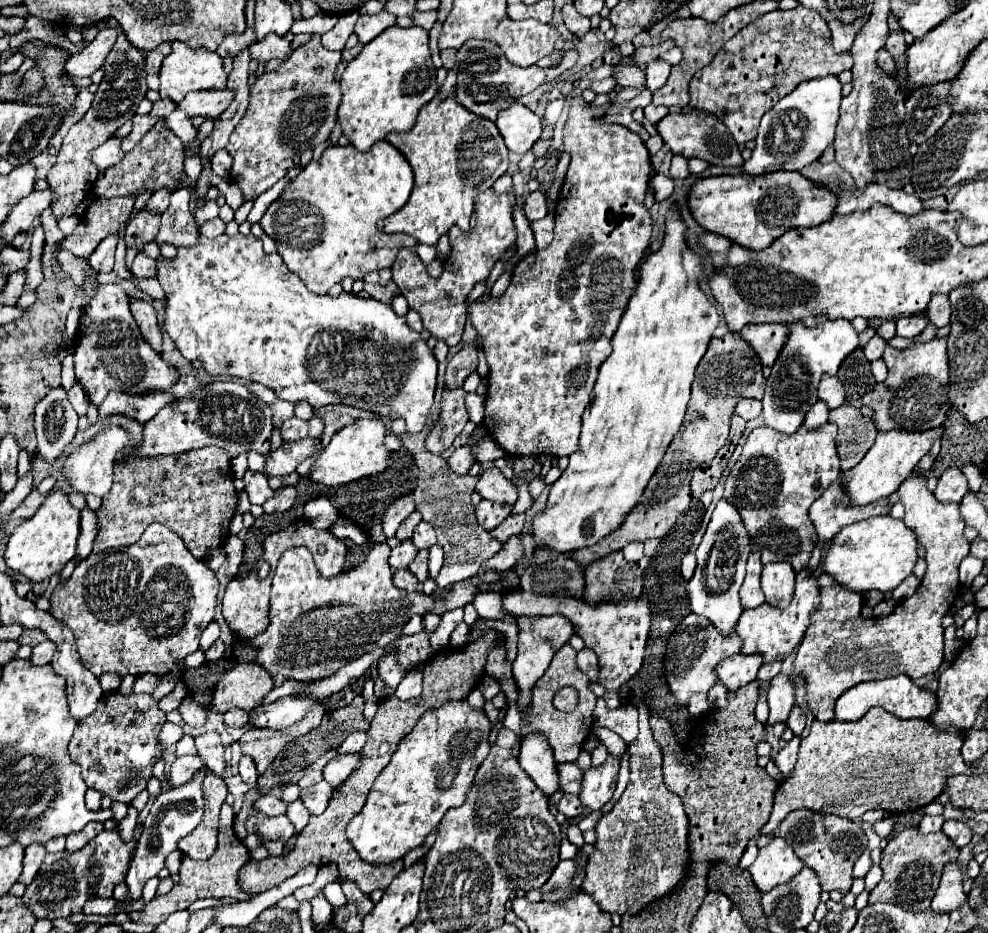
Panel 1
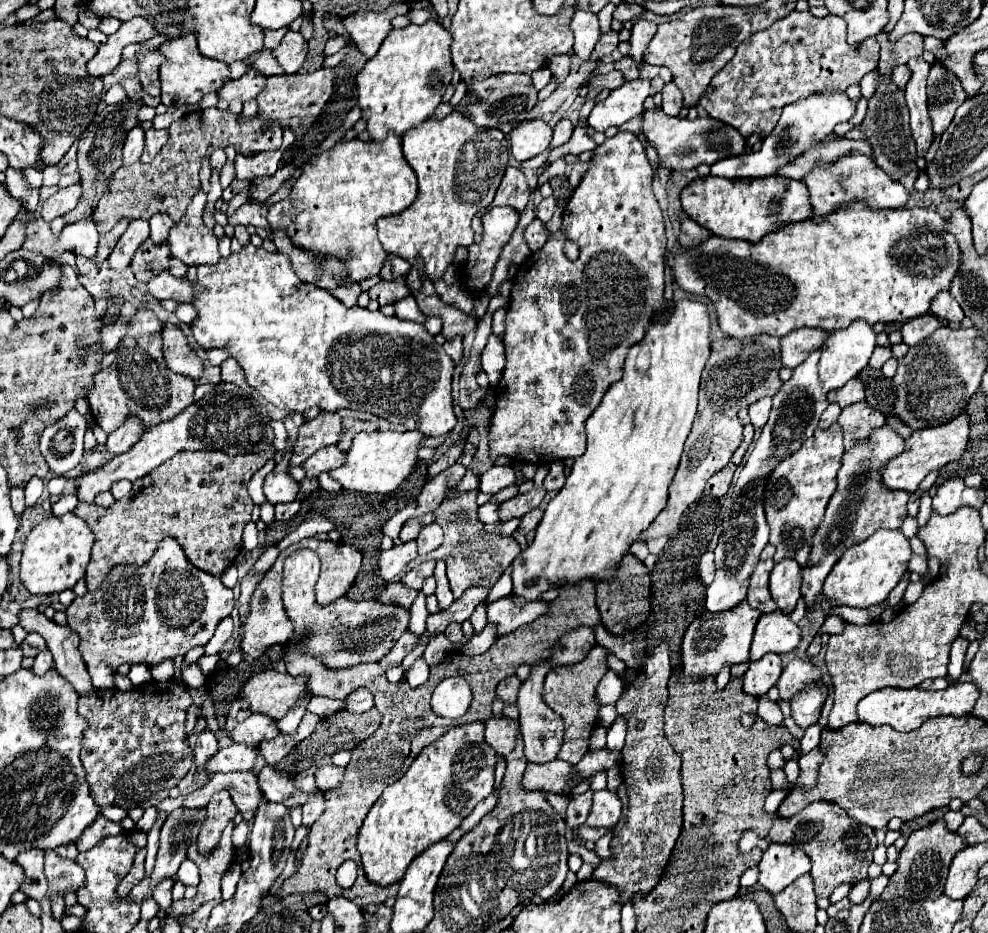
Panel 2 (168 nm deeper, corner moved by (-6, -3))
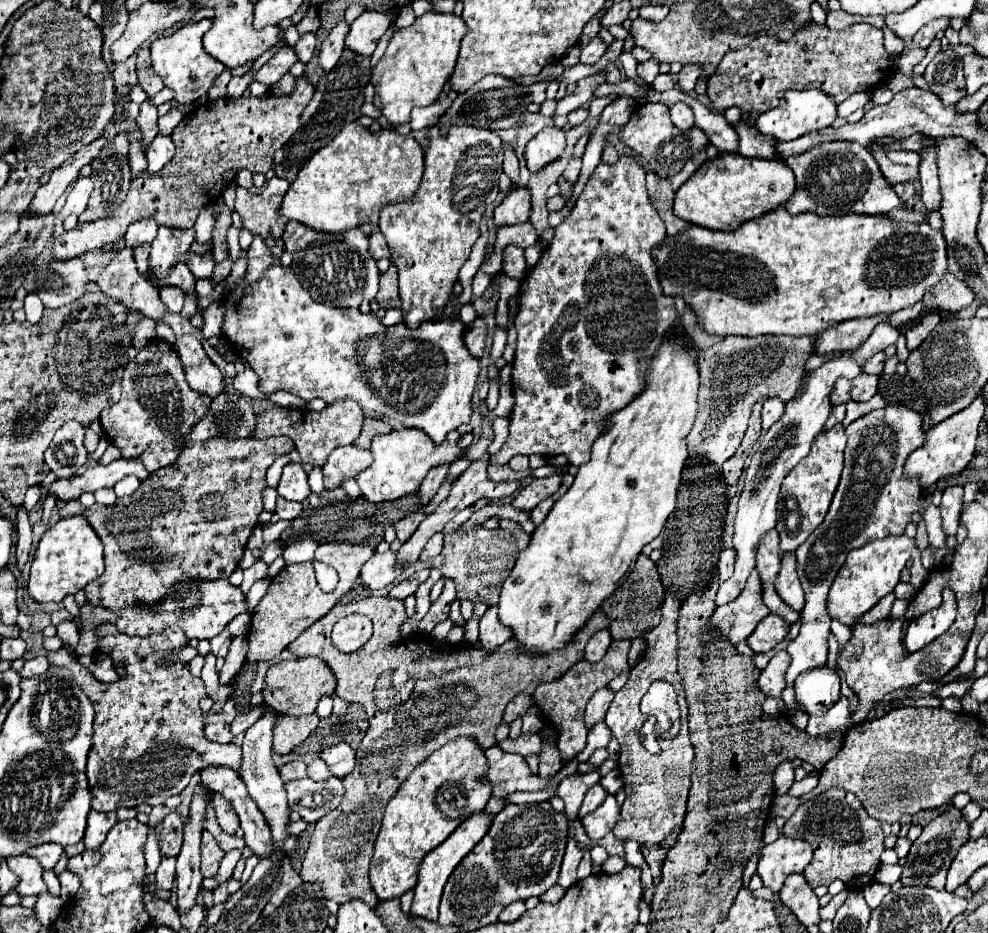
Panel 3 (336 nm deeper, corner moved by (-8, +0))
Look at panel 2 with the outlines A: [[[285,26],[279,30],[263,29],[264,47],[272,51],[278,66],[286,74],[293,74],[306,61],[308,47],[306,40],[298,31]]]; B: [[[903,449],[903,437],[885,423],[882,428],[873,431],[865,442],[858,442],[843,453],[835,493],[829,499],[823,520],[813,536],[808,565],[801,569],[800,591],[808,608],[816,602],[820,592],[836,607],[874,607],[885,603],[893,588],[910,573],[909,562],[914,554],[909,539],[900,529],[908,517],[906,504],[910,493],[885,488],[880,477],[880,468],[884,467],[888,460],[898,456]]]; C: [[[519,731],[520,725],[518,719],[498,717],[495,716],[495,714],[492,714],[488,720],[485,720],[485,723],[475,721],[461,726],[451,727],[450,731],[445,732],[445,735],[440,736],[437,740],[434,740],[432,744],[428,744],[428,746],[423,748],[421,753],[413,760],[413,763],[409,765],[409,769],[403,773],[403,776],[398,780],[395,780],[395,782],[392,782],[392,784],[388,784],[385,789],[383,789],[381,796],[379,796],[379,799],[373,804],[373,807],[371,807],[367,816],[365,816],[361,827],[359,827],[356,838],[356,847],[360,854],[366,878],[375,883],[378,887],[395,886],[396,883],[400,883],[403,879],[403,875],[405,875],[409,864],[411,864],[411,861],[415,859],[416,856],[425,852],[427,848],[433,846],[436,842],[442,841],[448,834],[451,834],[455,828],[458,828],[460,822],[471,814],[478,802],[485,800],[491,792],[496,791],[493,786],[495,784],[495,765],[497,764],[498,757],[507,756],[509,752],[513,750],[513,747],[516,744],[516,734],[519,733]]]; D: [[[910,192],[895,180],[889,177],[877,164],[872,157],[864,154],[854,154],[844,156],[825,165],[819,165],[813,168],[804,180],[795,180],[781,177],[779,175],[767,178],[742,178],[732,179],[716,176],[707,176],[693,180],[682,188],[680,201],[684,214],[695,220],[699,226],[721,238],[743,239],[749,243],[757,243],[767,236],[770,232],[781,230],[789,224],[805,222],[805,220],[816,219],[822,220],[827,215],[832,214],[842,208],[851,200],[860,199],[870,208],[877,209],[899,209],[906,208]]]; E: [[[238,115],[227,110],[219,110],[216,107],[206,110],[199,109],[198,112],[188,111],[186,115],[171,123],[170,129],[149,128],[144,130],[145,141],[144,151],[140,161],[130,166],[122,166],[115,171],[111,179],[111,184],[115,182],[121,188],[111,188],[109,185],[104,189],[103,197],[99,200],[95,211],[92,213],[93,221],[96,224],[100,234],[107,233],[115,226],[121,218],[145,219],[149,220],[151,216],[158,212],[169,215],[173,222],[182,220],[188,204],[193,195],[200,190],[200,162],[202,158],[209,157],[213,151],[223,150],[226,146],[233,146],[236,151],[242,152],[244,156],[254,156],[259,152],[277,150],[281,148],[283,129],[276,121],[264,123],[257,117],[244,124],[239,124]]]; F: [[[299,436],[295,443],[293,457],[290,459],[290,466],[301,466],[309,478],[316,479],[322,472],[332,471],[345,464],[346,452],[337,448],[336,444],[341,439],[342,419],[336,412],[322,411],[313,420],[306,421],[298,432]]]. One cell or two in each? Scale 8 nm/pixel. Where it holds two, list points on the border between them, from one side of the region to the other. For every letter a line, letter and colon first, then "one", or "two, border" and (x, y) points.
A: two, border (289, 28), (282, 36), (280, 42), (271, 50)
B: two, border (899, 529), (877, 529), (864, 540), (850, 546), (836, 560), (824, 578), (822, 591)
C: two, border (484, 723), (483, 736), (485, 742), (499, 755)
D: two, border (802, 180), (809, 194), (812, 218)
E: two, border (169, 130), (166, 141), (154, 157), (148, 162), (140, 161)
F: two, border (335, 445), (330, 444), (319, 447), (300, 465)

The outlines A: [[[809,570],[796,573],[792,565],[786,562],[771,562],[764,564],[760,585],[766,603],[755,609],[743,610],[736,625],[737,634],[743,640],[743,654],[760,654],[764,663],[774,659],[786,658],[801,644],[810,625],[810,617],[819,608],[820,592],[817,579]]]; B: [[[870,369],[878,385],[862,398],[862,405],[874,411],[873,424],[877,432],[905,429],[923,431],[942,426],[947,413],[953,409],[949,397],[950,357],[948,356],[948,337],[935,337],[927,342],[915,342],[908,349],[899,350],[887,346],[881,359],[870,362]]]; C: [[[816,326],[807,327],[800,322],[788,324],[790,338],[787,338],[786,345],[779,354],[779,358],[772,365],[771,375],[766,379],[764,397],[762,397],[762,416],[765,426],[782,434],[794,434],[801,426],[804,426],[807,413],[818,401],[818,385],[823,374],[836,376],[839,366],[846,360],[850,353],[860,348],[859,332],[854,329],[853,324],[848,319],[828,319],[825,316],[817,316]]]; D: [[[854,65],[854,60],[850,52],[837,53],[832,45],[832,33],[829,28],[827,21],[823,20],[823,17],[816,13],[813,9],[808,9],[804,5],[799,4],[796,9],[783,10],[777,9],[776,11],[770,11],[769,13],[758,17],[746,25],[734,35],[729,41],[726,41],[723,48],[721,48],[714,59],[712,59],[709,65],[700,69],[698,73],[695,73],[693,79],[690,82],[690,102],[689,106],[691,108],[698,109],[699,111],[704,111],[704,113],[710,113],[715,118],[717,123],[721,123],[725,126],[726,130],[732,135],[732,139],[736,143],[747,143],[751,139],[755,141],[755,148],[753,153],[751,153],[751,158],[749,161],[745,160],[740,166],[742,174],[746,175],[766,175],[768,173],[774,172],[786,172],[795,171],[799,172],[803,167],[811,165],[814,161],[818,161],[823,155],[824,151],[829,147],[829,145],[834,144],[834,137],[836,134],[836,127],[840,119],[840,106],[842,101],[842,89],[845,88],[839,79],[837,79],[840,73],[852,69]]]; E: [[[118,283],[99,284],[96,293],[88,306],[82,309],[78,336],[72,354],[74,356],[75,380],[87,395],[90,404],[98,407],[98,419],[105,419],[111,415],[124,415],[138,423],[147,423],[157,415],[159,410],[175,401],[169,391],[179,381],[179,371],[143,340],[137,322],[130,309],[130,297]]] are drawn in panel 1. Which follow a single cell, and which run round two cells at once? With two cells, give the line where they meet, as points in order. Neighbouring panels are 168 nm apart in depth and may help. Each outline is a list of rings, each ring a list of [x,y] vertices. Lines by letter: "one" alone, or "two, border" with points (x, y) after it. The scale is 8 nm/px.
A: two, border (796, 573), (791, 599), (786, 606), (779, 608), (766, 602)
B: two, border (882, 357), (887, 367), (887, 373), (882, 381), (878, 383)
C: one
D: two, border (836, 76), (830, 74), (810, 78), (803, 80), (795, 86), (760, 119), (754, 140)
E: two, border (168, 391), (150, 392), (145, 395), (111, 391), (98, 408)

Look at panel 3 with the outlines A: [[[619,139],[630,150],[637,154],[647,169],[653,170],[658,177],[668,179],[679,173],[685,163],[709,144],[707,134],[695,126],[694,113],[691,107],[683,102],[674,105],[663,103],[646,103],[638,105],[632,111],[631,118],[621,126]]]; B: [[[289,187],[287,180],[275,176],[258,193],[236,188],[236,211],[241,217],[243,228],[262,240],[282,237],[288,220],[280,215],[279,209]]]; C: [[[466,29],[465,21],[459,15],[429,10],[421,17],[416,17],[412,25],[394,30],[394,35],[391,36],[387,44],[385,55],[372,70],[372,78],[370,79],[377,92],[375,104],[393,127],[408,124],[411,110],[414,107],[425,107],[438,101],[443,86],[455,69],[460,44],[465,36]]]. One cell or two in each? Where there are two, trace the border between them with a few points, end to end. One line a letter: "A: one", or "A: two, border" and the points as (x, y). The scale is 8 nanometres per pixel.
A: two, border (669, 106), (670, 119), (677, 128), (686, 130), (696, 126)
B: one
C: one

